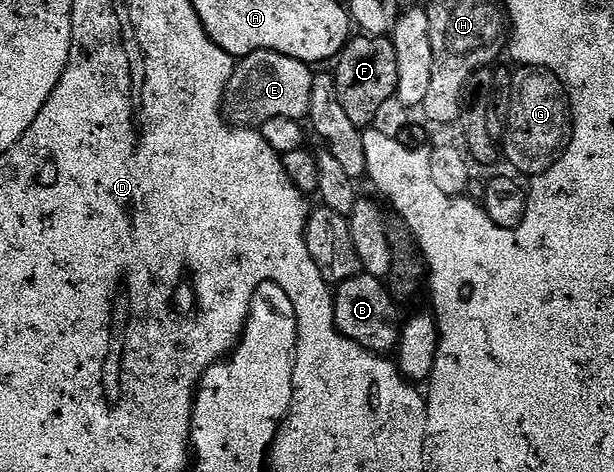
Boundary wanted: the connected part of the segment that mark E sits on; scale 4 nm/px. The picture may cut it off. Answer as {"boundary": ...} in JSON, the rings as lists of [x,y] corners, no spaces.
{"boundary":[[[274,49],[255,51],[240,58],[225,89],[223,109],[228,120],[237,127],[259,127],[267,123],[267,119],[286,117],[301,121],[308,118],[315,76],[314,70],[309,69],[312,68],[306,62],[276,53]]]}

